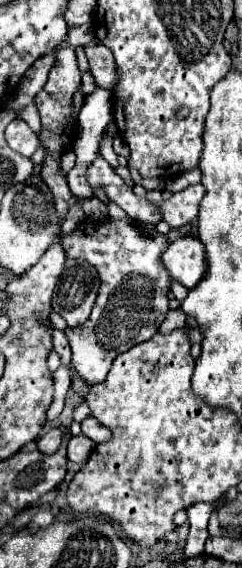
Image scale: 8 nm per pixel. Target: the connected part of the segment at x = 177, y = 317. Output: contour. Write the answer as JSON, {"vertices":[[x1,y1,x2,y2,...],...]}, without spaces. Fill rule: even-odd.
{"vertices":[[181,308,175,310,170,309,165,320,161,324,159,331,163,334,170,333,173,329,185,327,186,321,186,314,181,310]]}

